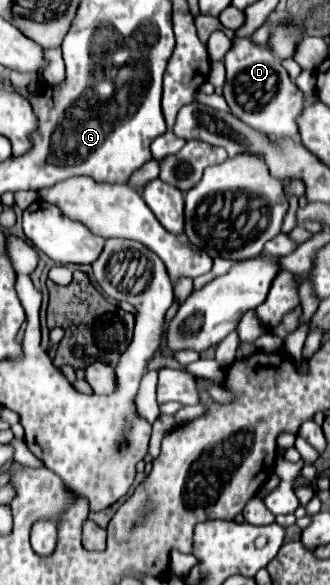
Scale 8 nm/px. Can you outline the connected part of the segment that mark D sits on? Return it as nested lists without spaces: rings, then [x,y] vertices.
[[[250,38],[234,40],[226,58],[226,84],[224,98],[234,116],[238,116],[250,128],[276,136],[298,140],[298,116],[304,110],[304,94],[290,80],[280,60],[266,48],[252,44]]]

